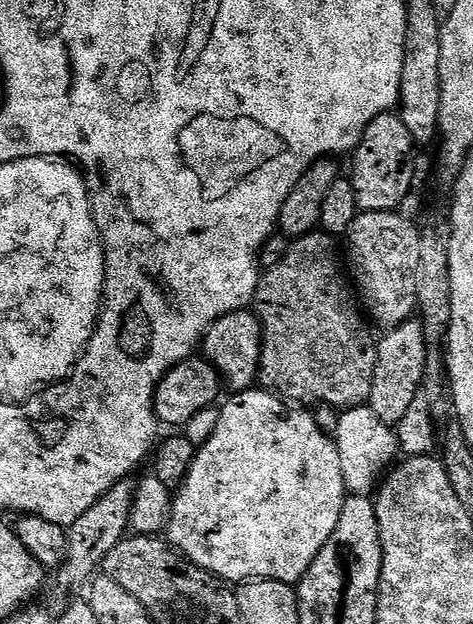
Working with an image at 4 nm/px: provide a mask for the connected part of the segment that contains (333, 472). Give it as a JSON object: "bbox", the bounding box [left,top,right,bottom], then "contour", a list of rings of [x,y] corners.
{"bbox":[166,389,346,585],"contour":[[[253,389],[233,394],[231,398],[228,404],[220,407],[218,429],[214,429],[214,437],[210,437],[210,441],[206,441],[203,447],[197,450],[192,467],[188,470],[188,476],[175,492],[166,528],[167,542],[194,565],[206,569],[211,575],[217,575],[219,579],[232,585],[239,585],[250,579],[277,579],[283,583],[295,584],[304,576],[306,569],[310,569],[322,545],[330,541],[330,533],[338,529],[338,517],[342,517],[346,488],[342,461],[339,460],[339,449],[336,447],[335,438],[322,432],[307,410],[289,405],[279,395],[273,395],[271,391]]]}

